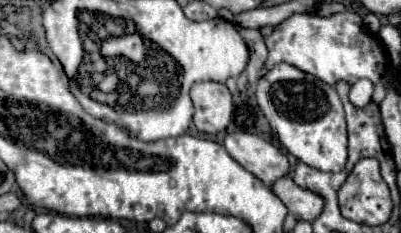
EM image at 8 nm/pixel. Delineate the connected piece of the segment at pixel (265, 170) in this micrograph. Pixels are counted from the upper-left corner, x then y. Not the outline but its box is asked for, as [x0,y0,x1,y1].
[225,131,289,185]

